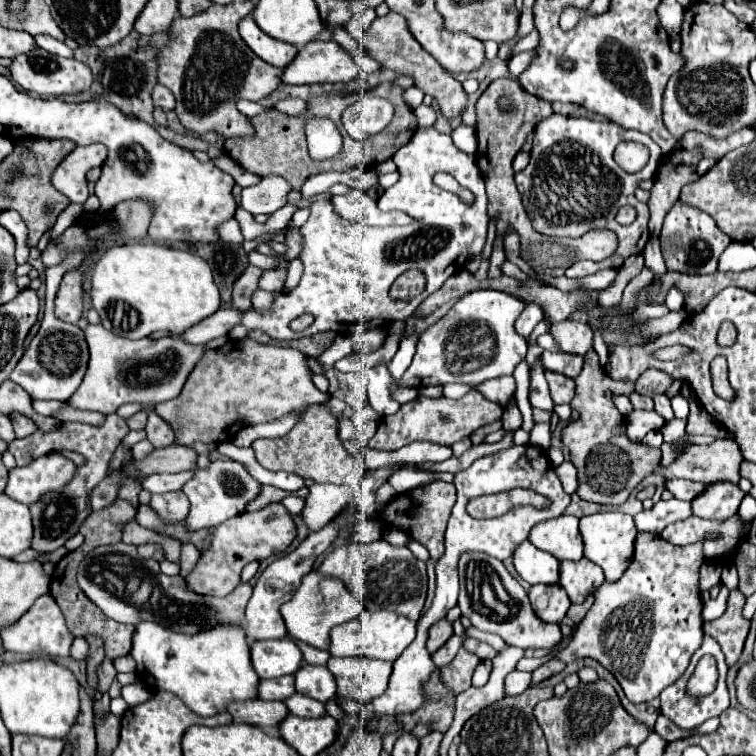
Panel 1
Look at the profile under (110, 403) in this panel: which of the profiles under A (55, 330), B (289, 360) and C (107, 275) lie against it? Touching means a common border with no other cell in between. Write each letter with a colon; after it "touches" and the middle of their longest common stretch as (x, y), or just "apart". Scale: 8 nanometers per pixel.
A: touches (87, 365)
B: touches (185, 381)
C: touches (121, 336)

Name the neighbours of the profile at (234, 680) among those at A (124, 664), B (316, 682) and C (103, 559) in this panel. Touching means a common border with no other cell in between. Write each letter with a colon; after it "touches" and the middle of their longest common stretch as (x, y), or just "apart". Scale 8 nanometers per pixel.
A: touches (134, 661)
B: apart
C: touches (186, 633)

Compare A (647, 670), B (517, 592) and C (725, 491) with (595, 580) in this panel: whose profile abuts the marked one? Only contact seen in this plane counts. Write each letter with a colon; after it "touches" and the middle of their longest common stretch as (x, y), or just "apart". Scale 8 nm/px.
A: touches (598, 586)
B: apart
C: apart

